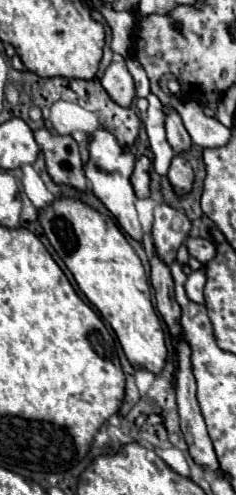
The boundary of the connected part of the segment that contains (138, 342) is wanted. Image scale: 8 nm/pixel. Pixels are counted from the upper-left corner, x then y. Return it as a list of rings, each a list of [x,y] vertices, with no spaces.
[[[55,199],[49,207],[39,211],[39,221],[83,295],[113,327],[129,363],[159,375],[167,361],[165,333],[151,303],[151,287],[141,259],[119,227],[107,215],[101,215],[75,199]]]

